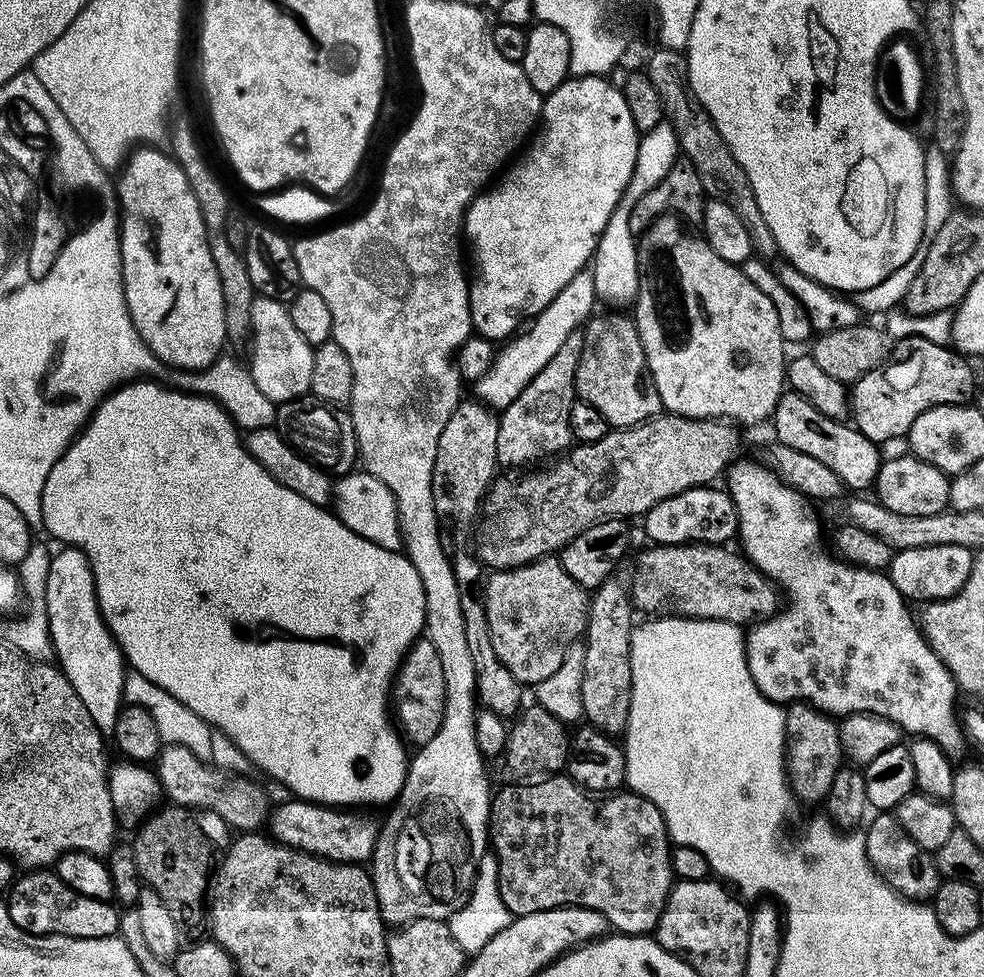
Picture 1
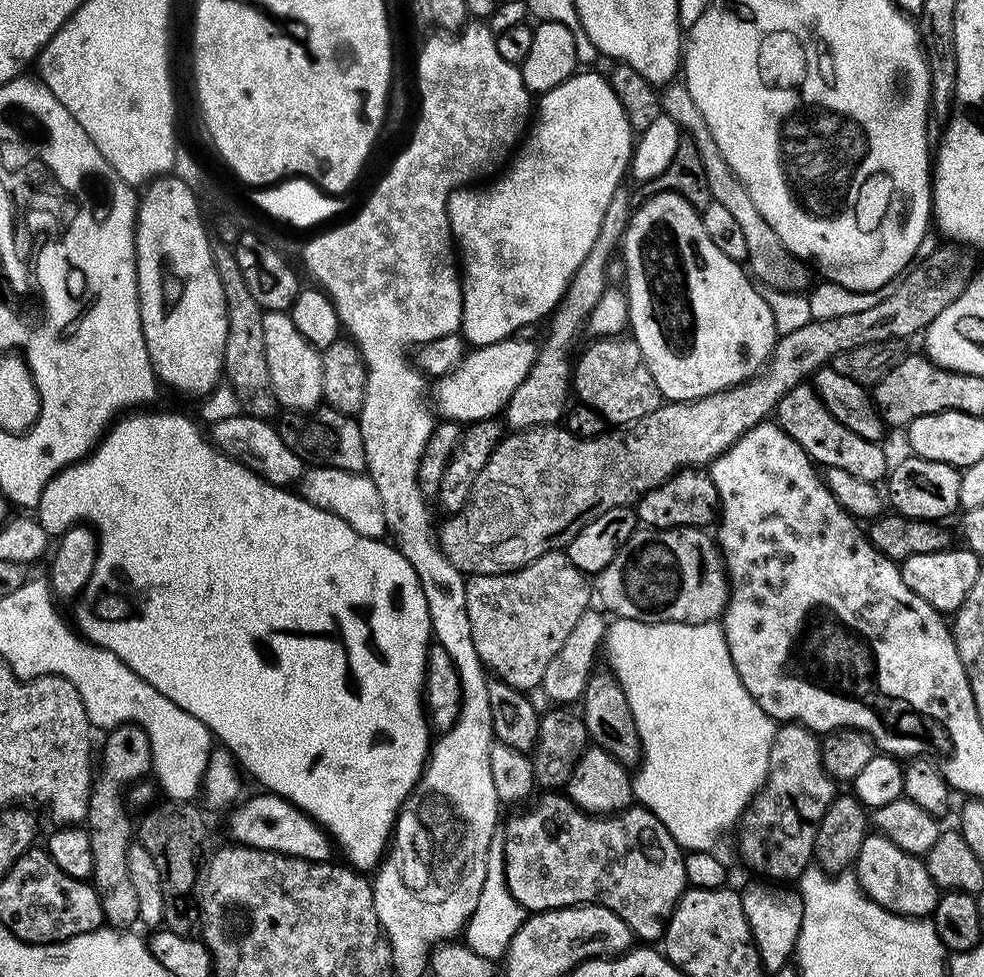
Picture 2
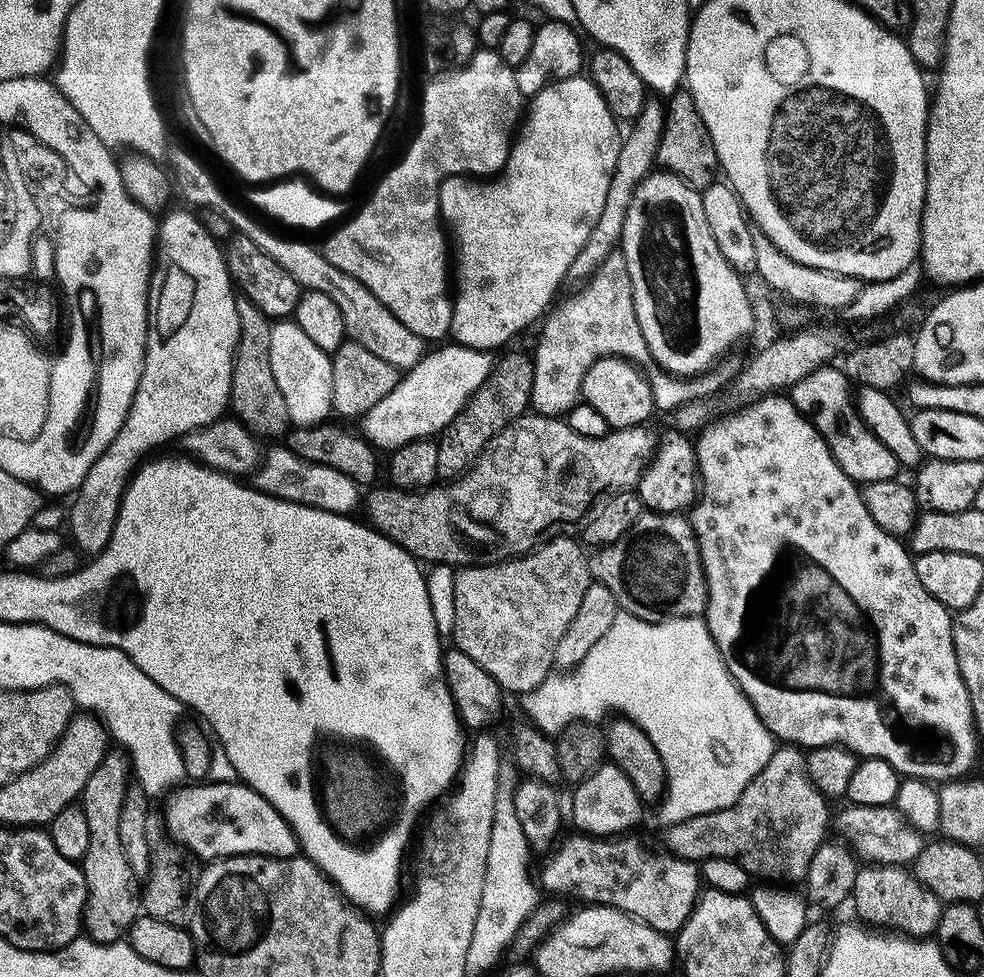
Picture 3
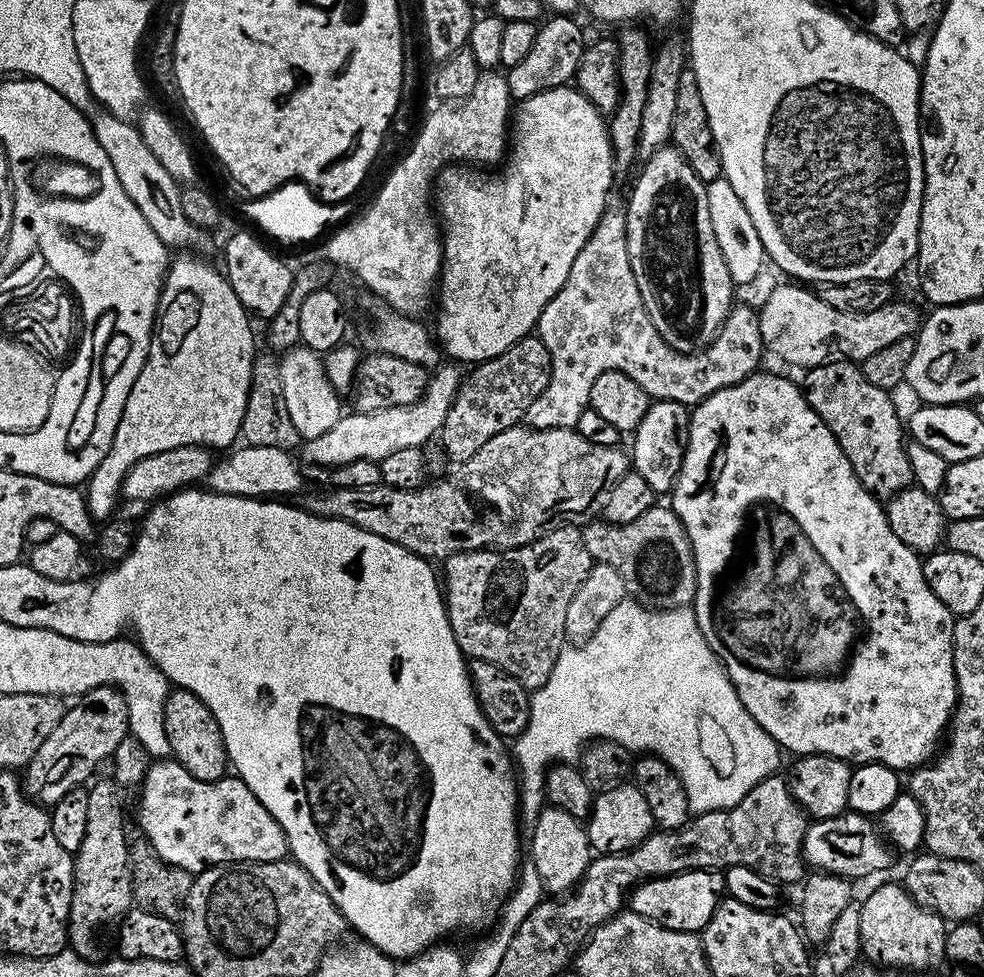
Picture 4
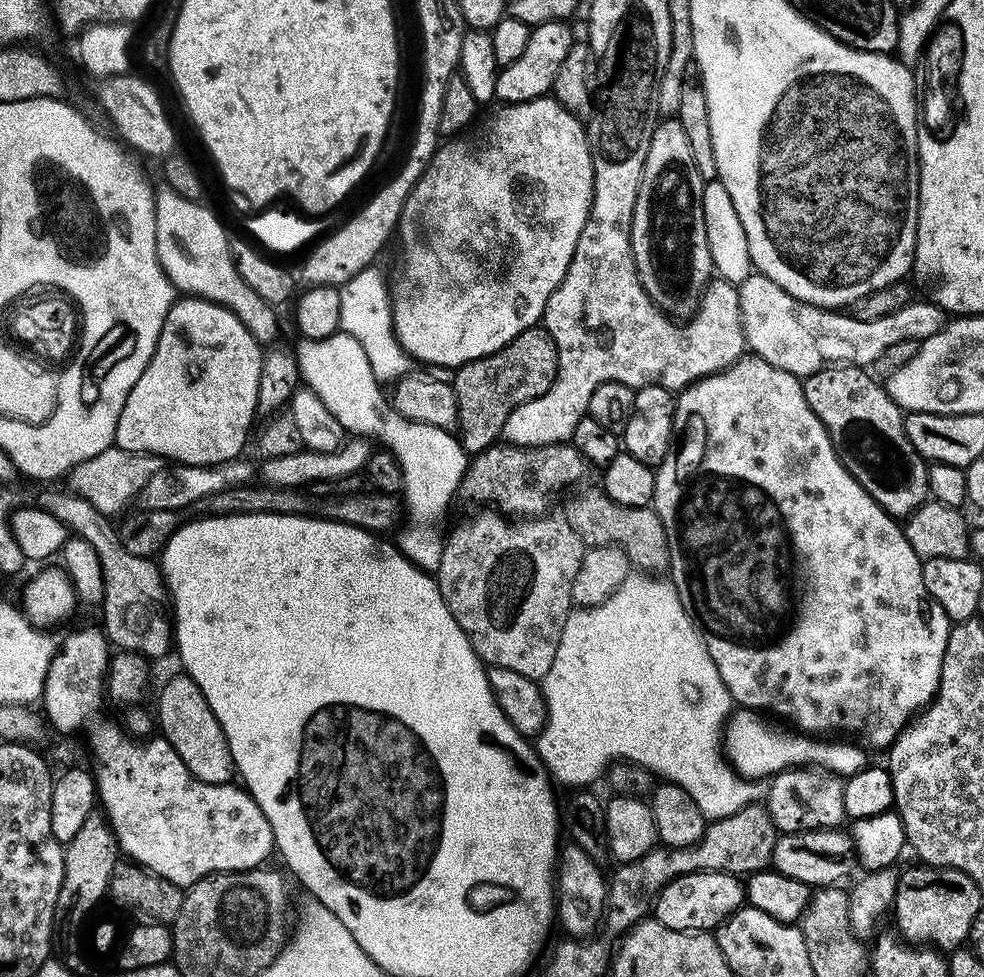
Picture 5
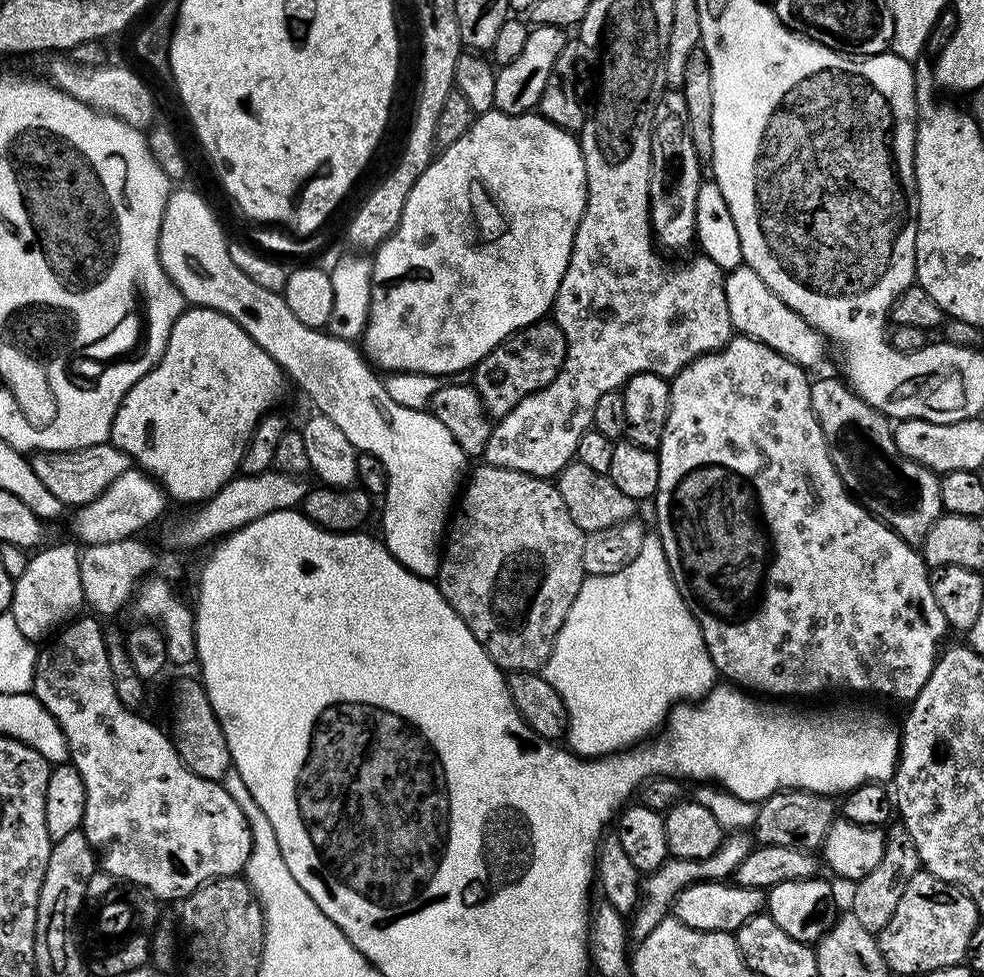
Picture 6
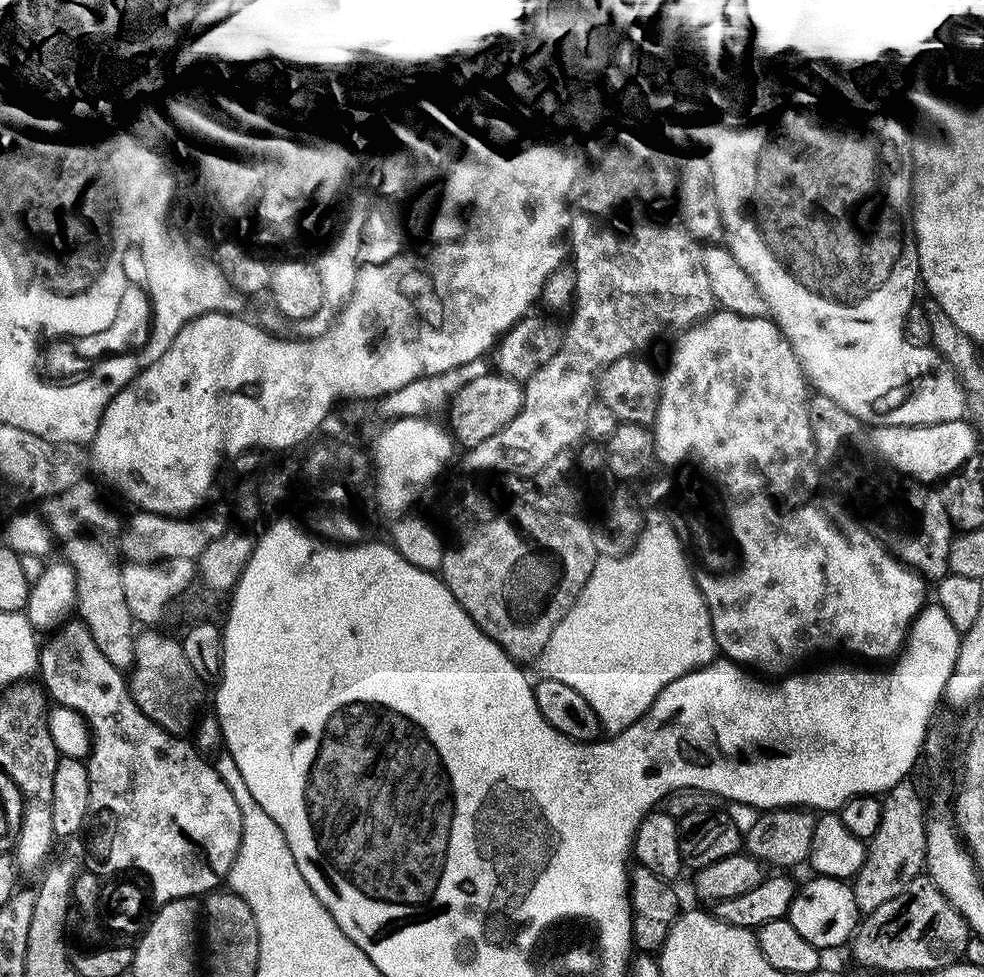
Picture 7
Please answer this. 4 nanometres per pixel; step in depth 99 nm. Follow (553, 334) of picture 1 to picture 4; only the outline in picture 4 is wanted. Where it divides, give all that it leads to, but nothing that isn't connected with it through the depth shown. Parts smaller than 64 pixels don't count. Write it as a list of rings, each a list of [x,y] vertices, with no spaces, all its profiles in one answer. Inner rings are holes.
[[[440,366],[431,373],[428,389],[418,402],[411,406],[396,406],[390,410],[377,412],[349,411],[341,414],[338,422],[326,430],[326,434],[318,434],[318,438],[303,441],[298,449],[298,456],[305,465],[317,464],[323,470],[340,468],[344,464],[361,462],[379,462],[398,450],[407,448],[424,448],[427,440],[437,435],[446,422],[447,411],[454,402],[457,390],[460,388],[462,372],[456,368]]]

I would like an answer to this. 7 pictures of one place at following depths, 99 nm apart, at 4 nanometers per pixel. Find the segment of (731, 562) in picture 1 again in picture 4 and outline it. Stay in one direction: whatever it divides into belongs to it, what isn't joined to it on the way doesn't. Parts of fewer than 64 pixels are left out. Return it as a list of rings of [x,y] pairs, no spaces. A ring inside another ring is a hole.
[[[654,506],[634,522],[609,524],[603,518],[583,525],[586,550],[598,564],[609,564],[622,574],[625,593],[653,610],[687,608],[696,599],[696,567],[686,532],[671,507]]]

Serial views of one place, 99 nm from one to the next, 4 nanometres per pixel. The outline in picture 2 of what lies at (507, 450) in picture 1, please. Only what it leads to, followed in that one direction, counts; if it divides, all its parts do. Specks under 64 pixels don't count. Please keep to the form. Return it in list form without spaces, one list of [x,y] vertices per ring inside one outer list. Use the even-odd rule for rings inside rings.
[[[617,190],[614,198],[610,198],[610,206],[606,206],[606,214],[602,214],[602,226],[598,226],[598,238],[594,238],[590,254],[586,254],[586,258],[582,258],[582,266],[574,270],[568,289],[564,291],[564,297],[560,299],[556,311],[547,321],[548,333],[545,331],[539,341],[534,366],[530,366],[530,374],[522,378],[522,386],[518,386],[518,390],[514,390],[508,400],[506,424],[509,429],[545,428],[547,424],[561,423],[570,404],[574,353],[577,351],[576,339],[579,338],[580,331],[585,331],[594,306],[598,306],[598,298],[602,298],[602,294],[610,286],[609,267],[614,260],[612,255],[615,252],[617,255],[621,247],[624,232],[628,228],[629,215],[628,196],[624,190]]]

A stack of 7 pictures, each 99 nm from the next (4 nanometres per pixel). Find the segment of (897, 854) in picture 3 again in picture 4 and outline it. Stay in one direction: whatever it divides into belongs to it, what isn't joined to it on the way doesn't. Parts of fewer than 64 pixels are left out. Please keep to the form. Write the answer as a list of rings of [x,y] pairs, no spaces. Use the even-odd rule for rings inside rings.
[[[845,811],[842,816],[812,820],[804,835],[804,863],[817,873],[847,877],[852,882],[859,876],[872,876],[875,872],[884,872],[892,864],[893,849],[889,841],[882,835],[881,829],[874,823],[873,817],[863,816],[861,812]]]

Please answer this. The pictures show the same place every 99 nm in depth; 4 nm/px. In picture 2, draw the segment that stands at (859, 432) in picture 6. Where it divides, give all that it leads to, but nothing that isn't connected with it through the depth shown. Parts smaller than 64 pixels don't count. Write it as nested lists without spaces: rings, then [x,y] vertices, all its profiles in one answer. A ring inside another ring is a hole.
[[[811,383],[794,386],[794,390],[783,396],[776,407],[774,420],[786,434],[790,434],[790,438],[794,438],[794,442],[798,442],[798,446],[802,446],[802,450],[806,450],[812,461],[825,469],[841,468],[854,478],[862,478],[871,484],[883,481],[889,475],[890,463],[887,454],[880,449],[881,445],[854,434],[854,430],[846,430],[846,426],[826,410]]]

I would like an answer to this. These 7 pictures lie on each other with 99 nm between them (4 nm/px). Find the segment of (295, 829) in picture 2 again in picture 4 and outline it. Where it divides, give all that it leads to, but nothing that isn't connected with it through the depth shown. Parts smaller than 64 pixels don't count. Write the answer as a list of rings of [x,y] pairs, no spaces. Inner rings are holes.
[[[156,758],[149,763],[138,795],[140,805],[136,808],[136,820],[152,847],[149,849],[161,860],[187,872],[199,874],[213,864],[274,862],[289,855],[288,839],[284,837],[282,826],[274,818],[274,814],[270,814],[270,810],[266,810],[266,806],[262,806],[262,802],[254,798],[254,794],[239,778],[200,781],[188,773],[176,759]]]

